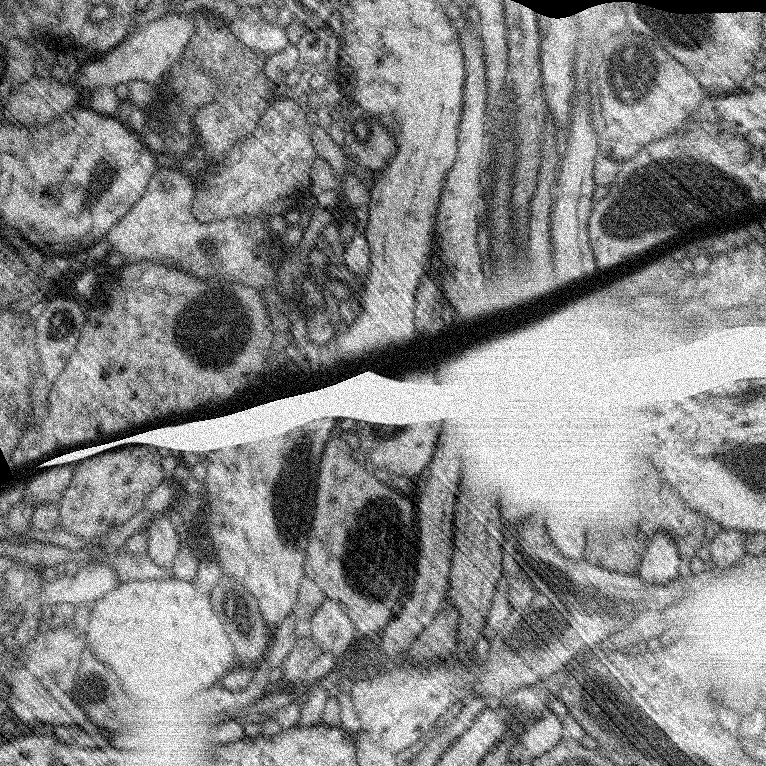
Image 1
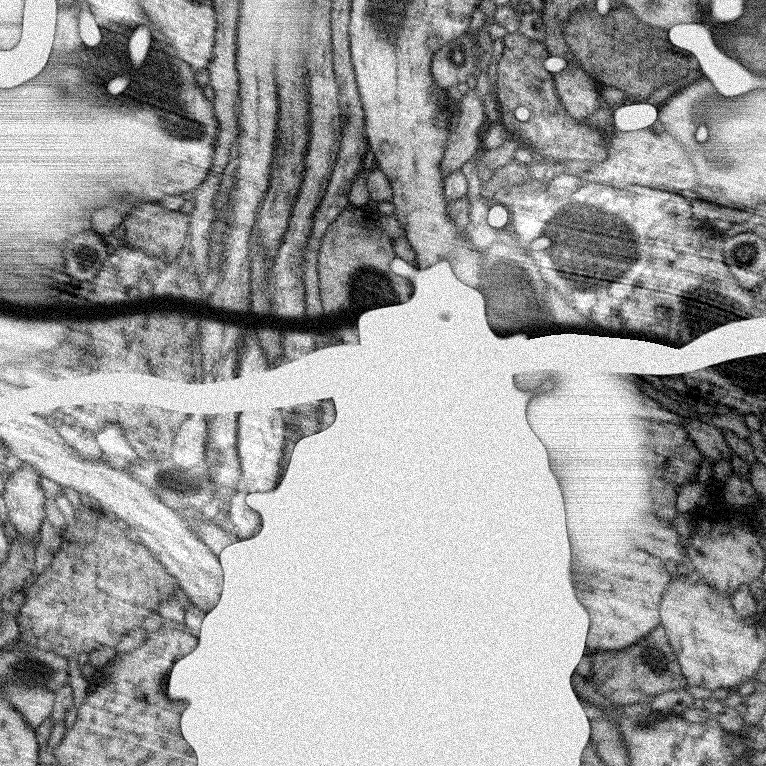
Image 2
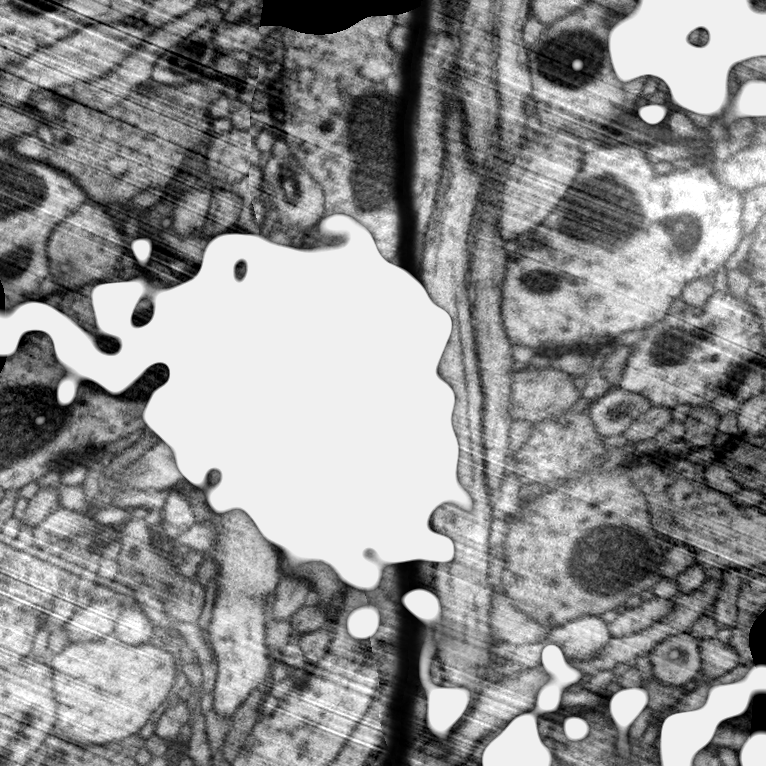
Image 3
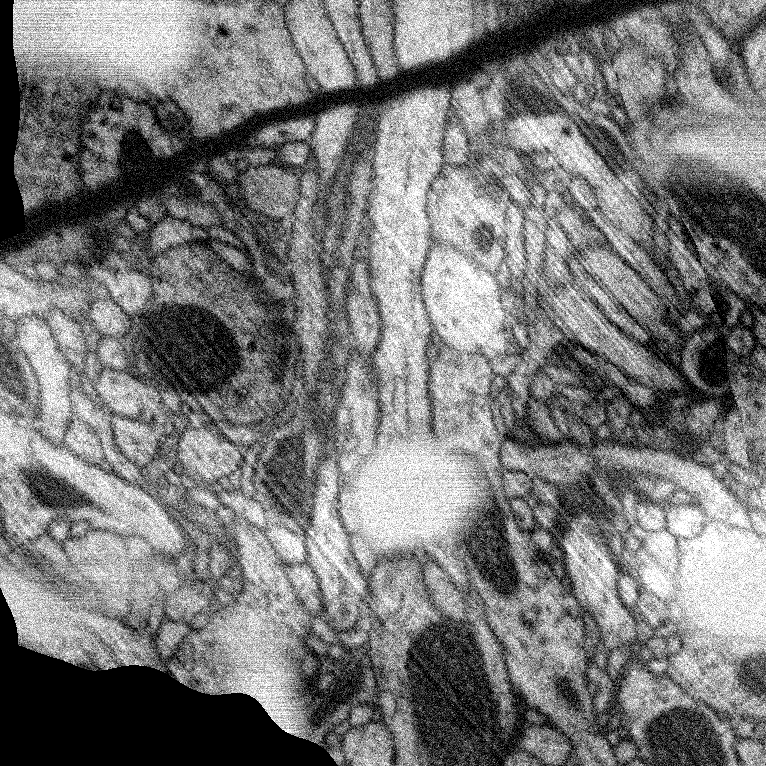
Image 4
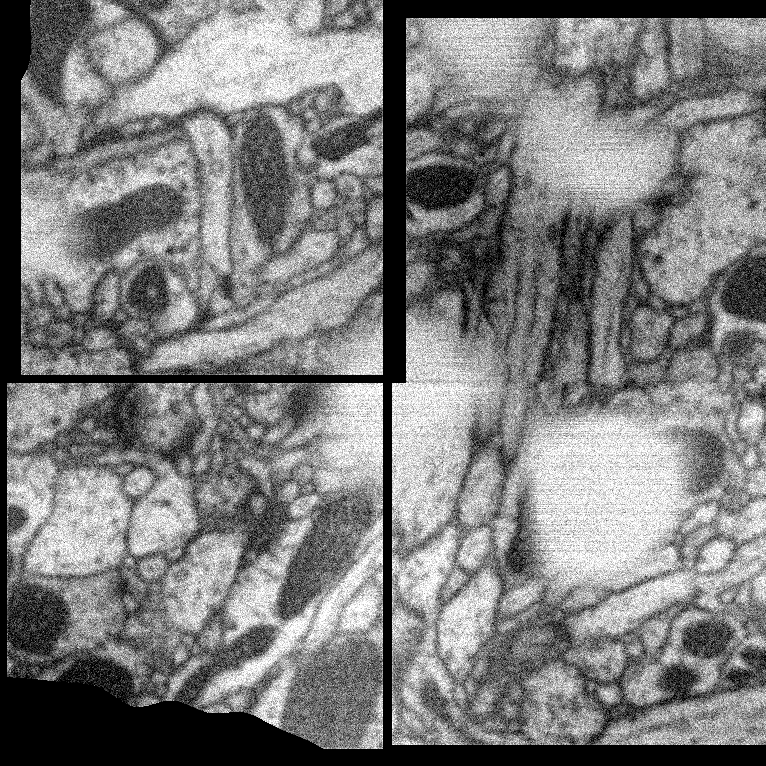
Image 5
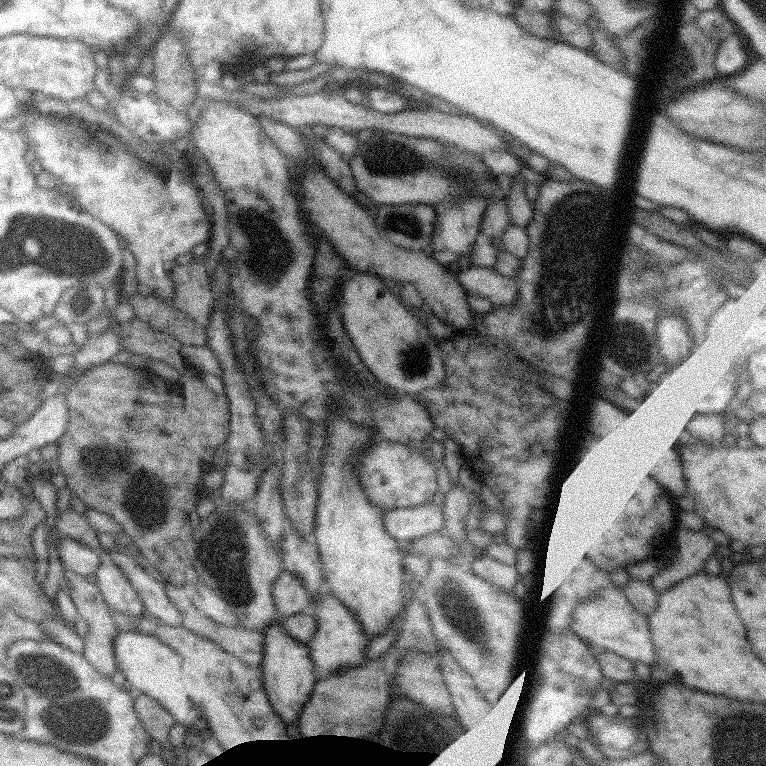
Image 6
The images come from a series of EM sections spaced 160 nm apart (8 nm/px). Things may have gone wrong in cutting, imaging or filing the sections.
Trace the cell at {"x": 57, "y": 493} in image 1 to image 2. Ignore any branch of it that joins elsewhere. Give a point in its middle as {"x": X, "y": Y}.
{"x": 712, "y": 443}

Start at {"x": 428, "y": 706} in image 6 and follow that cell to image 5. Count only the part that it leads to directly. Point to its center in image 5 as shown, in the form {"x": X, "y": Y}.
{"x": 362, "y": 610}

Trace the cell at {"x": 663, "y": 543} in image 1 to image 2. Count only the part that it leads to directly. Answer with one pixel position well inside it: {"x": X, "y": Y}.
{"x": 118, "y": 452}

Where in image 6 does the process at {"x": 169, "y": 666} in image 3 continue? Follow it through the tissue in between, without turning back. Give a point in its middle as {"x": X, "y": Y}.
{"x": 700, "y": 641}

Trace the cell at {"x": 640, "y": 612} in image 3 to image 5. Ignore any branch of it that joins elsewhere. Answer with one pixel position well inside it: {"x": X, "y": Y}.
{"x": 757, "y": 515}

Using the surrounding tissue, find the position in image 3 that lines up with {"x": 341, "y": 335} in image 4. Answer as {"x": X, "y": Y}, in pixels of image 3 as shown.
{"x": 447, "y": 529}

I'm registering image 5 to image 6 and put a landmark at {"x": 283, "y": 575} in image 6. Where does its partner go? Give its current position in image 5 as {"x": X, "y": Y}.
{"x": 481, "y": 542}

